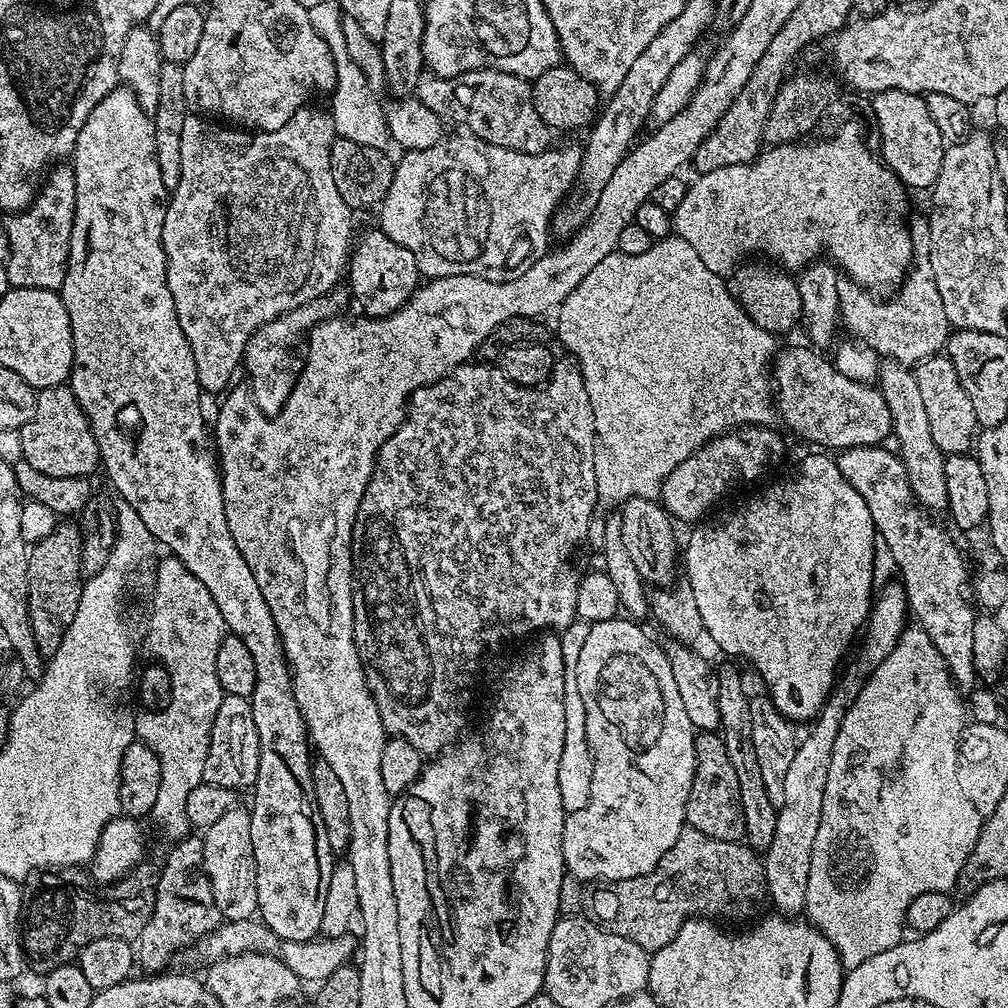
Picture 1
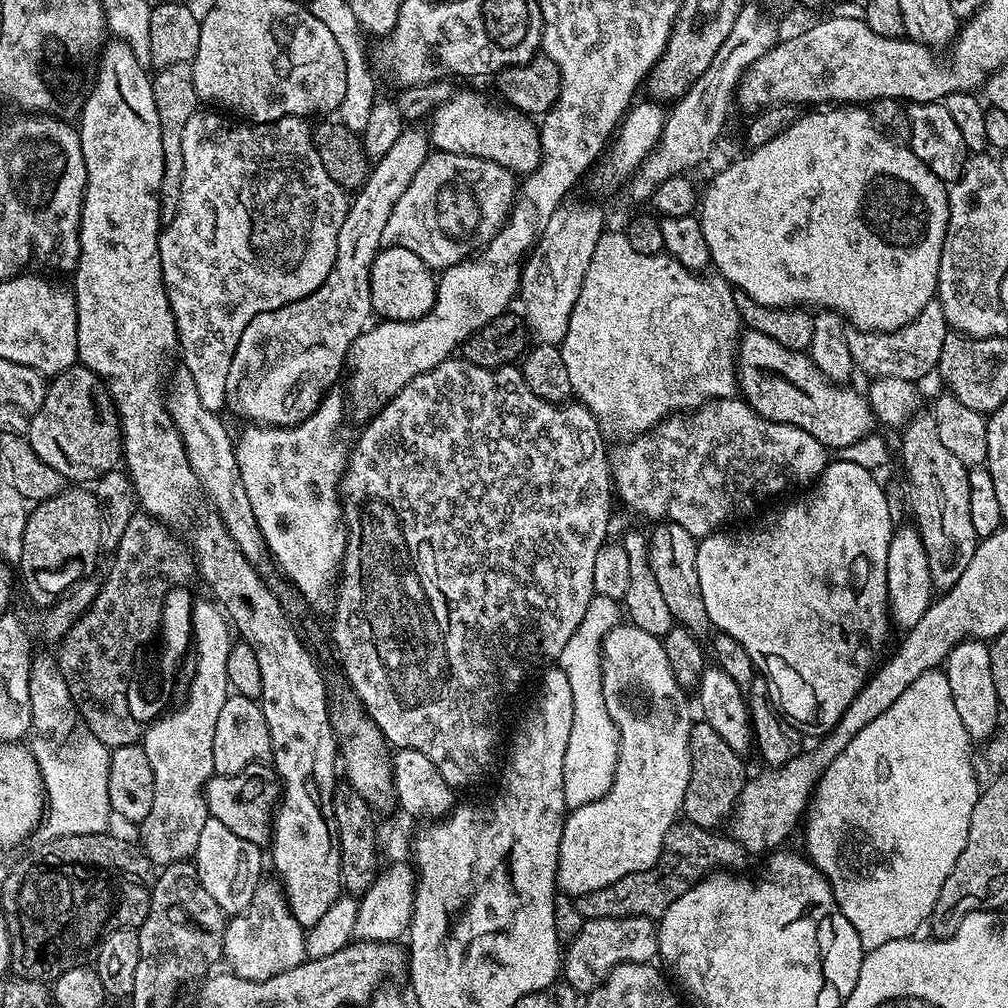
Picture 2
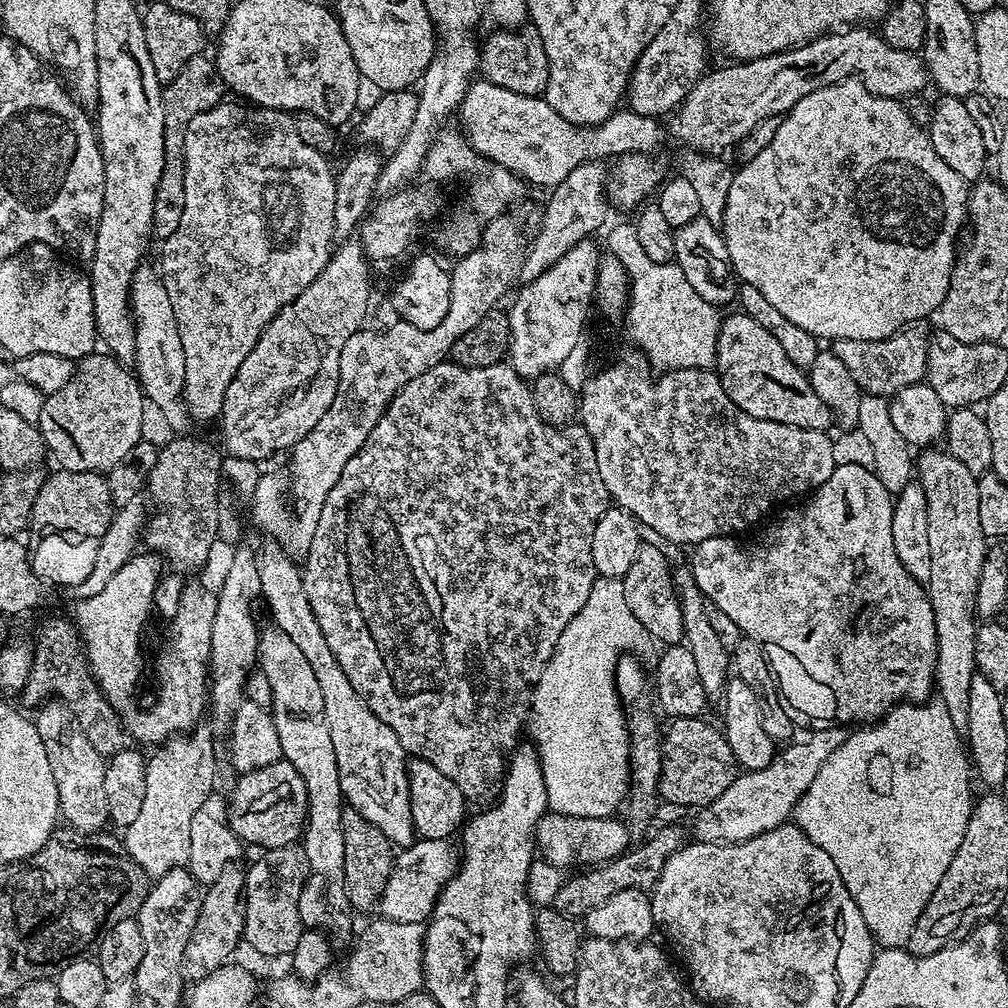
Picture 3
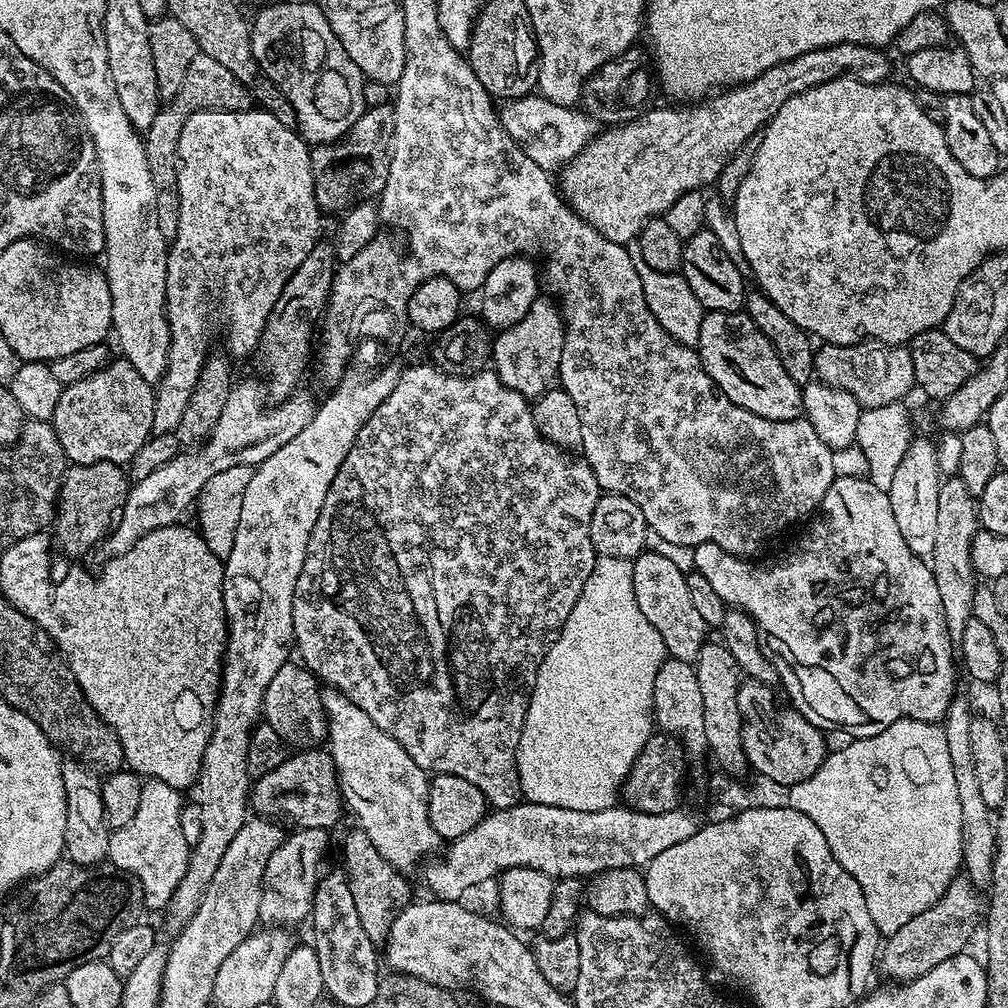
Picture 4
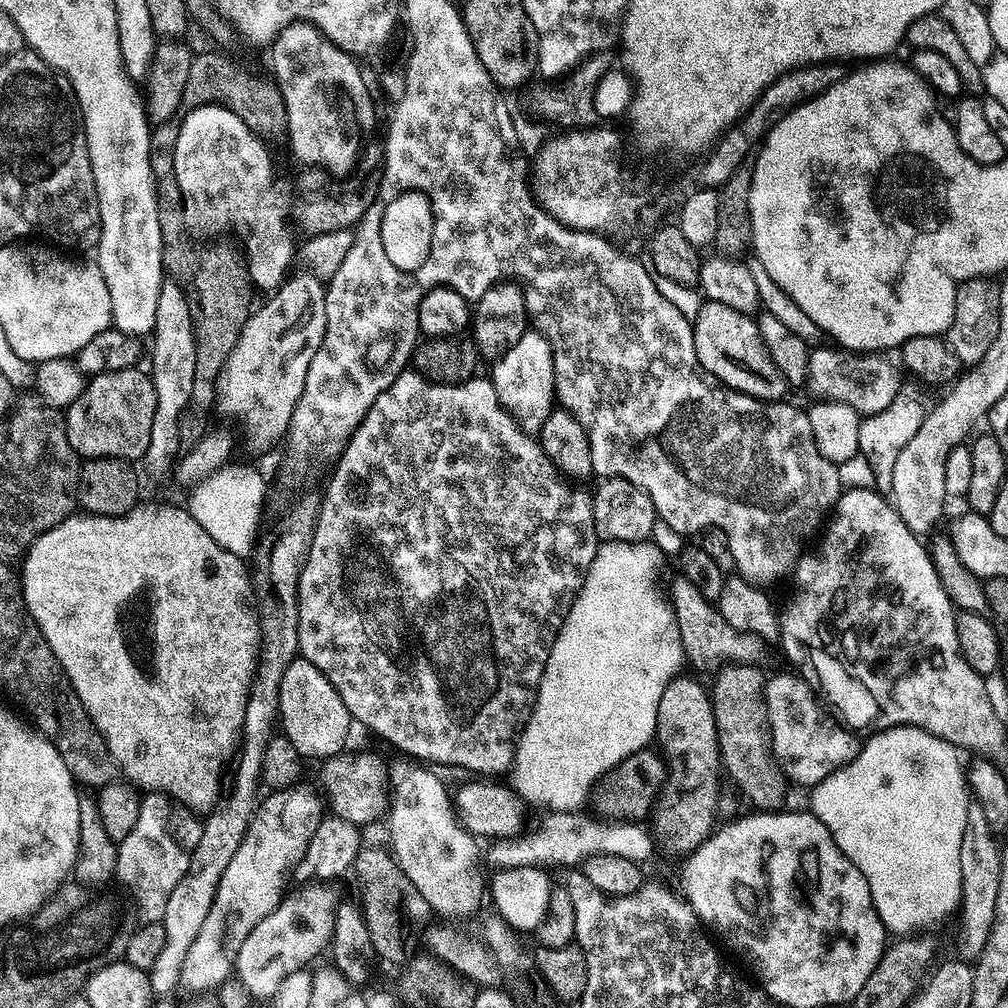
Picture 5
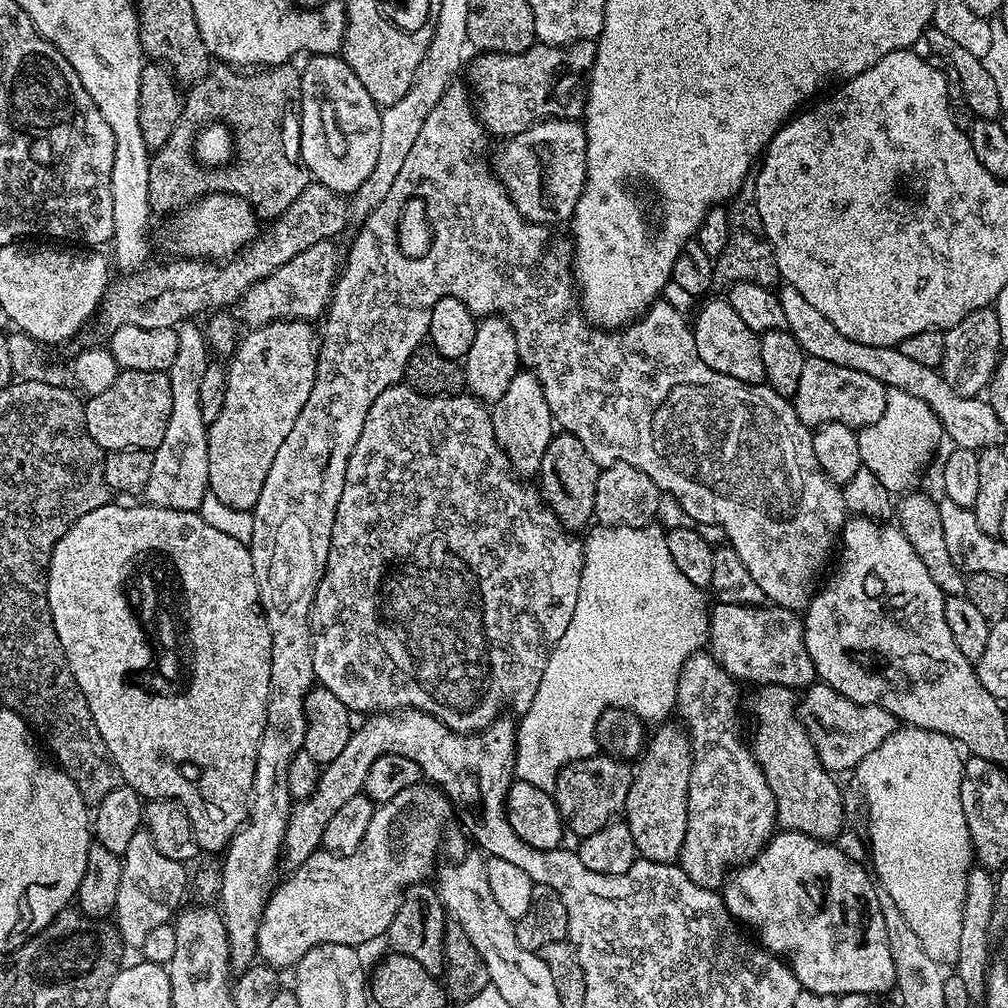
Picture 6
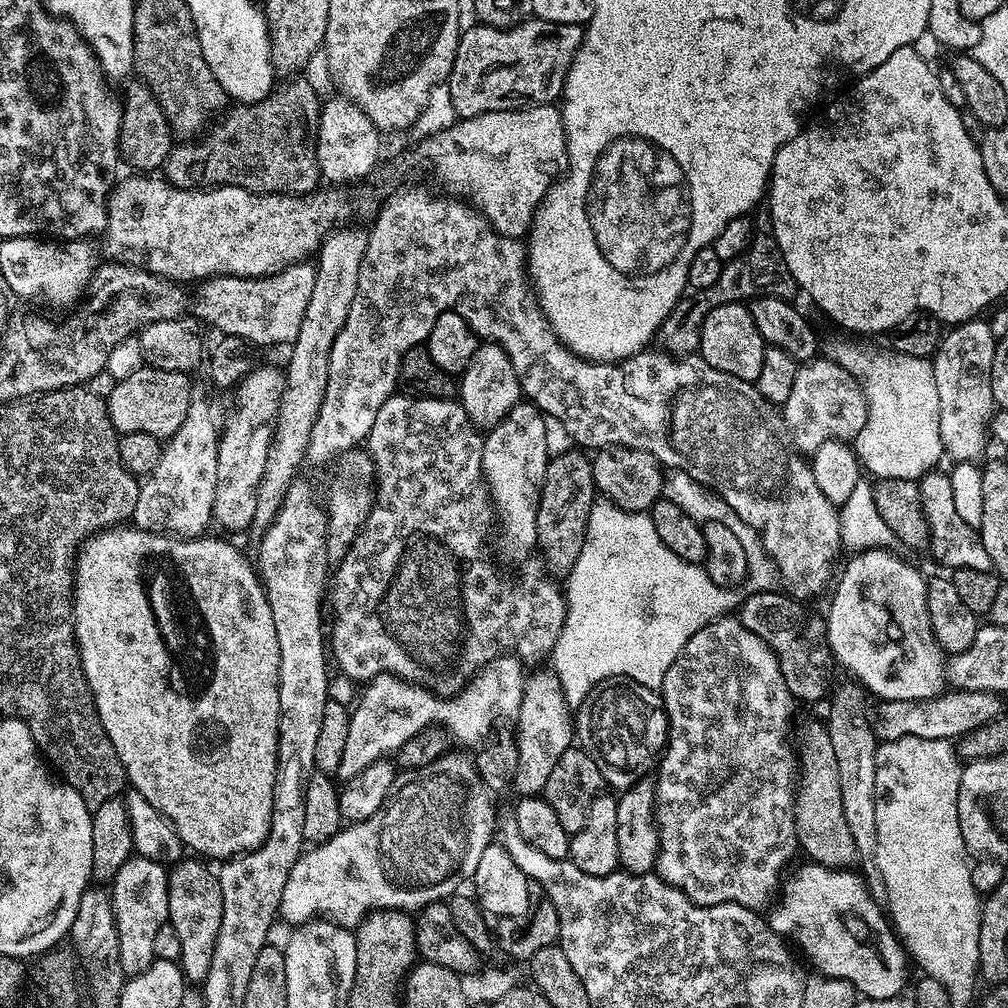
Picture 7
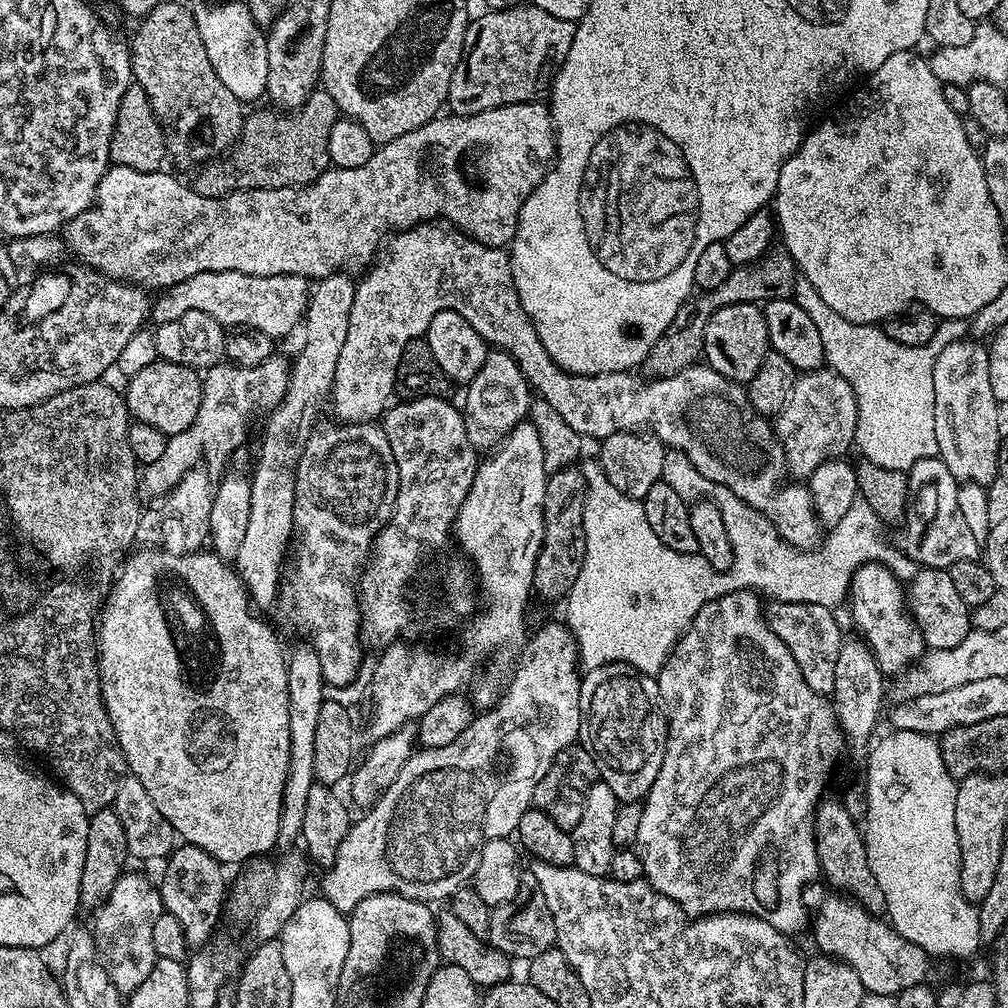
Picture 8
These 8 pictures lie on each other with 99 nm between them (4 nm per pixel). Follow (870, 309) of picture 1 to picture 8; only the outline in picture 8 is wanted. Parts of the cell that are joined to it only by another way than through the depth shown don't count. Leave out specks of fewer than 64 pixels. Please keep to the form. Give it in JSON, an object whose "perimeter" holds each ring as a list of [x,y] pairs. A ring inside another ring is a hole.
{"perimeter":[[[827,366],[813,372],[797,375],[796,385],[786,402],[786,406],[774,420],[776,437],[780,439],[780,445],[784,447],[788,471],[796,478],[812,476],[814,470],[818,470],[818,466],[822,466],[822,462],[843,457],[845,455],[844,451],[848,447],[851,449],[856,443],[857,426],[858,402],[854,390],[850,386],[850,382],[846,382],[846,378],[842,378]]]}

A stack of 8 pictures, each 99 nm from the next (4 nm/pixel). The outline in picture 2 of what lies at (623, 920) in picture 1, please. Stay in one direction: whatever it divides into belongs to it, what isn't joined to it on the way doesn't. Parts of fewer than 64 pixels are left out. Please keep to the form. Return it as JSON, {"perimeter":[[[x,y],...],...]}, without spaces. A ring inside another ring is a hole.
{"perimeter":[[[677,822],[670,826],[664,838],[664,848],[656,859],[656,865],[641,872],[626,874],[600,890],[594,890],[585,896],[575,897],[580,915],[585,920],[597,920],[603,916],[646,916],[659,917],[670,906],[674,898],[678,898],[690,886],[694,886],[705,876],[716,870],[736,870],[746,859],[744,847],[731,835],[716,836],[711,828],[703,828],[697,824]]]}

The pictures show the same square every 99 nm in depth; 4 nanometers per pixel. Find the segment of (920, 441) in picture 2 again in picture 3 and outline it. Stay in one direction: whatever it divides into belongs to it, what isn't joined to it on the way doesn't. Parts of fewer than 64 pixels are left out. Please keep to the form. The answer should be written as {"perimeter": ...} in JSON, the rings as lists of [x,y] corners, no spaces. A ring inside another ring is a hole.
{"perimeter":[[[924,450],[919,453],[918,459],[914,464],[914,472],[918,477],[920,489],[926,496],[926,535],[930,538],[930,578],[926,581],[926,591],[928,593],[928,601],[934,610],[934,626],[936,627],[936,679],[934,681],[935,691],[938,693],[939,699],[943,700],[946,710],[950,710],[950,722],[954,722],[954,726],[962,734],[968,730],[968,714],[970,712],[970,682],[973,676],[977,675],[976,659],[974,658],[974,638],[976,637],[976,629],[978,627],[978,615],[976,611],[976,591],[979,584],[979,572],[982,570],[985,556],[990,551],[989,541],[984,535],[982,526],[978,519],[978,478],[970,470],[966,470],[966,466],[962,466],[962,462],[958,462],[958,458],[954,458],[947,450]]]}

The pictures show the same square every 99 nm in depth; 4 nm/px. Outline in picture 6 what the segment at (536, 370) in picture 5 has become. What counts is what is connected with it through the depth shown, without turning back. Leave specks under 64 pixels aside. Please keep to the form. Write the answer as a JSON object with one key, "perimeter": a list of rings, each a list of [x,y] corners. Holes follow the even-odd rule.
{"perimeter":[[[527,370],[517,371],[510,382],[506,394],[491,405],[494,438],[508,455],[513,469],[521,477],[532,478],[539,473],[542,454],[546,454],[546,446],[554,435],[554,421],[550,406],[546,406],[546,394],[542,394],[542,386],[534,373]]]}

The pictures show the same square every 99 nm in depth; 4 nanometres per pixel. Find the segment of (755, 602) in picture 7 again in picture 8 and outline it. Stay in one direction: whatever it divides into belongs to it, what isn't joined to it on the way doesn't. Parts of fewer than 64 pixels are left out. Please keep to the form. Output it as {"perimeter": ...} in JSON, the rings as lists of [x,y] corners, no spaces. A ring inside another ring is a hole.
{"perimeter":[[[772,602],[768,605],[766,619],[770,630],[774,630],[774,634],[778,634],[778,638],[786,644],[786,650],[794,654],[794,662],[798,662],[798,670],[802,670],[806,686],[815,692],[831,693],[834,662],[842,643],[840,628],[836,625],[837,613],[826,606],[808,605],[806,602]]]}

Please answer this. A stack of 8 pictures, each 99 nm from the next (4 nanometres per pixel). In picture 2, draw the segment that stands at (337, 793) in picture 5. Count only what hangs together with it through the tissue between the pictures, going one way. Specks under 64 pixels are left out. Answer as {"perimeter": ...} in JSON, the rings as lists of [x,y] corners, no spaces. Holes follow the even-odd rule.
{"perimeter":[[[261,762],[246,766],[246,770],[233,776],[213,774],[208,779],[208,785],[204,787],[204,801],[211,819],[222,822],[228,829],[234,830],[238,838],[246,838],[246,842],[264,846],[272,839],[272,818],[281,791],[282,785],[275,768]]]}

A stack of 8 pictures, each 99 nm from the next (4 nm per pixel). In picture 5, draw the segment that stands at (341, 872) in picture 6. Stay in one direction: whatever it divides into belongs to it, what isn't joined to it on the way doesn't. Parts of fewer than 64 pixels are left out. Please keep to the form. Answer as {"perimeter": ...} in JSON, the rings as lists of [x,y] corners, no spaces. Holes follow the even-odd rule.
{"perimeter":[[[316,883],[297,892],[289,891],[280,905],[246,934],[246,942],[242,942],[242,950],[238,950],[234,972],[254,998],[271,998],[282,978],[305,971],[308,963],[331,945],[338,899],[330,889],[323,888],[323,883]]]}

